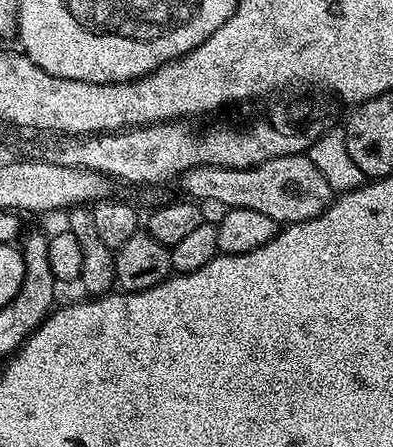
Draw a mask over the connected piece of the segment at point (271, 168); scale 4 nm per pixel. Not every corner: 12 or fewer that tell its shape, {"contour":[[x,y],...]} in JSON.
{"contour":[[307,153],[248,170],[190,168],[189,199],[250,208],[277,224],[316,218],[334,197]]}

